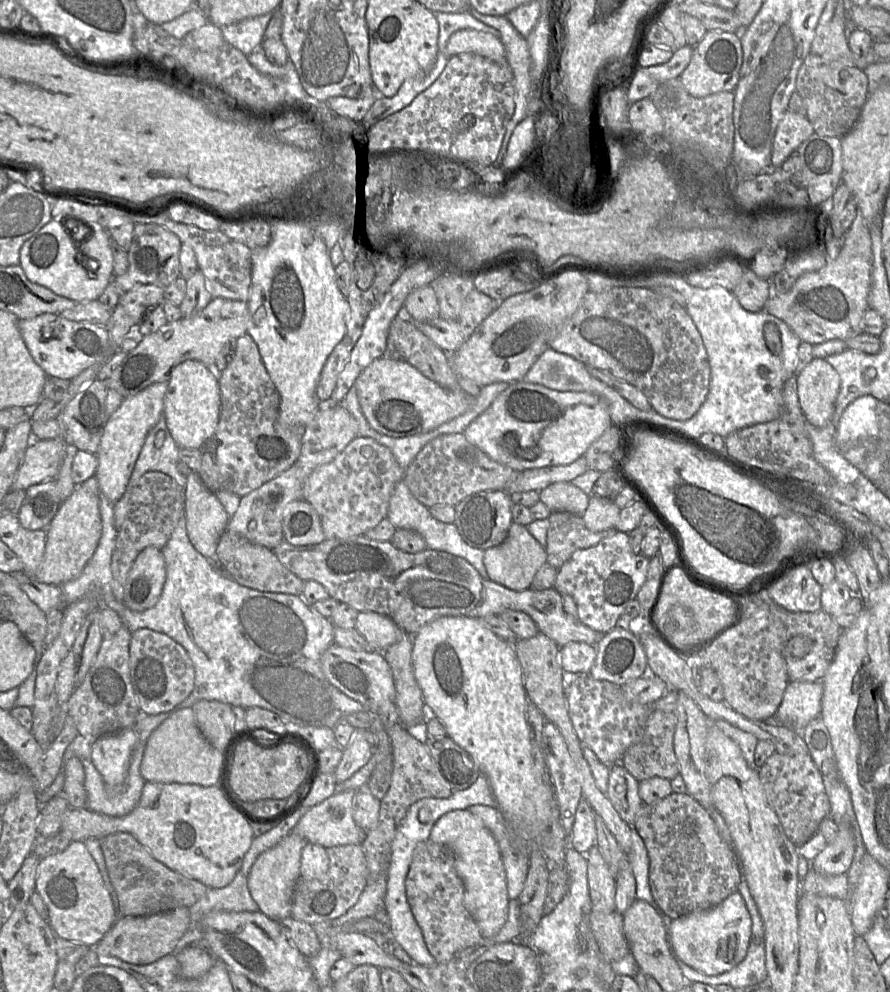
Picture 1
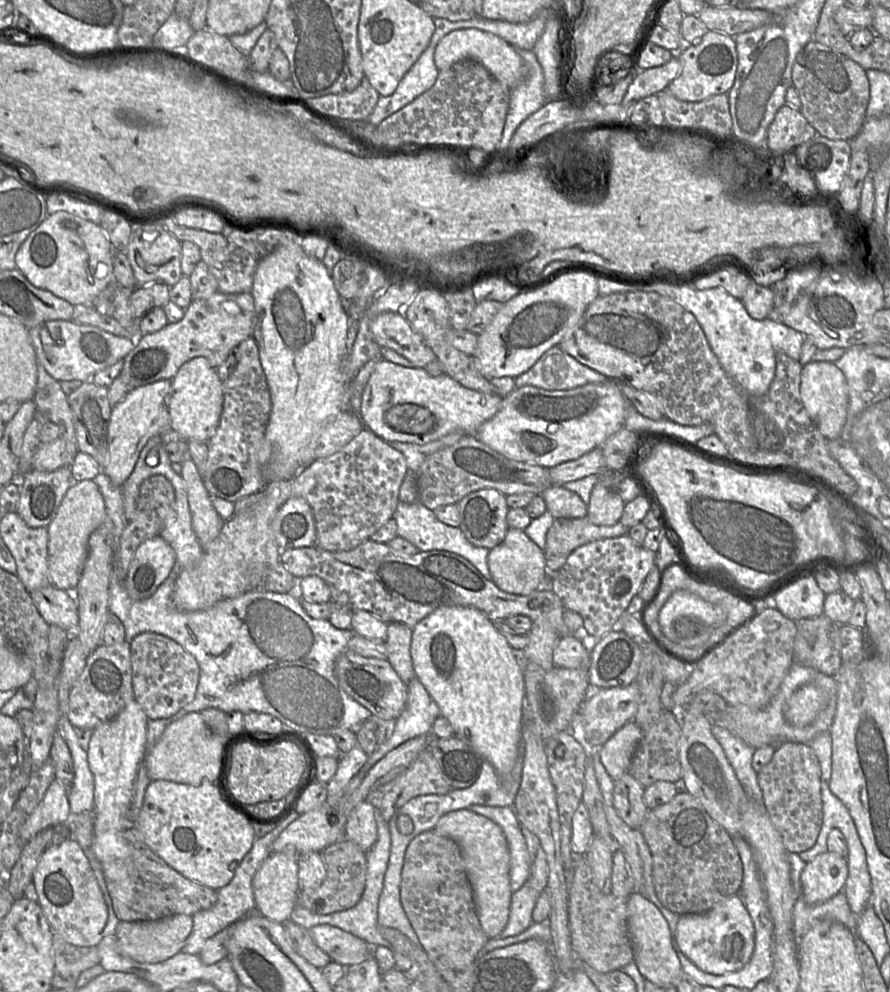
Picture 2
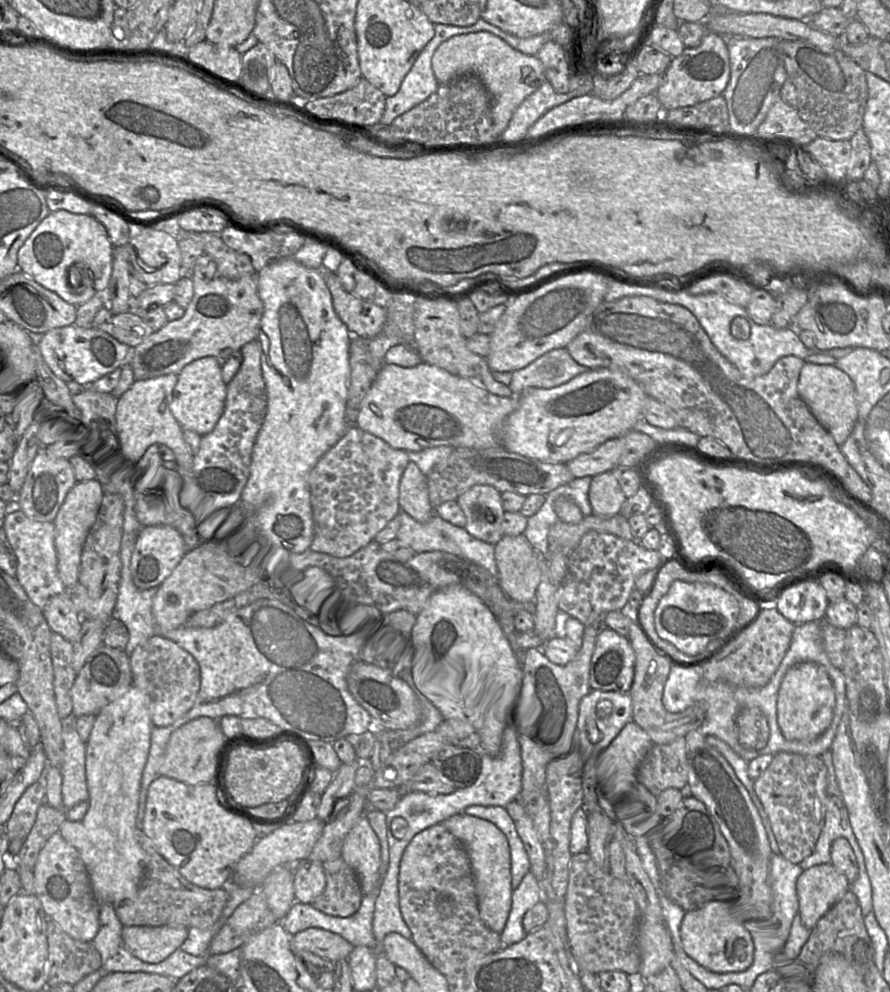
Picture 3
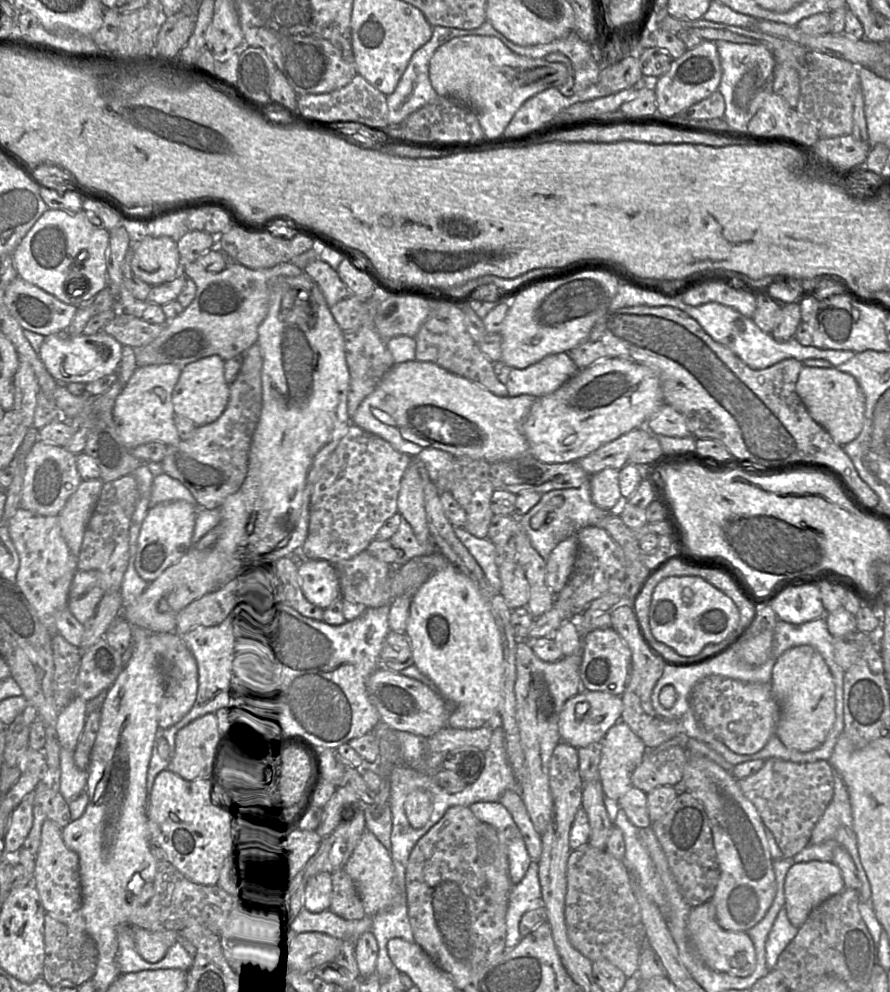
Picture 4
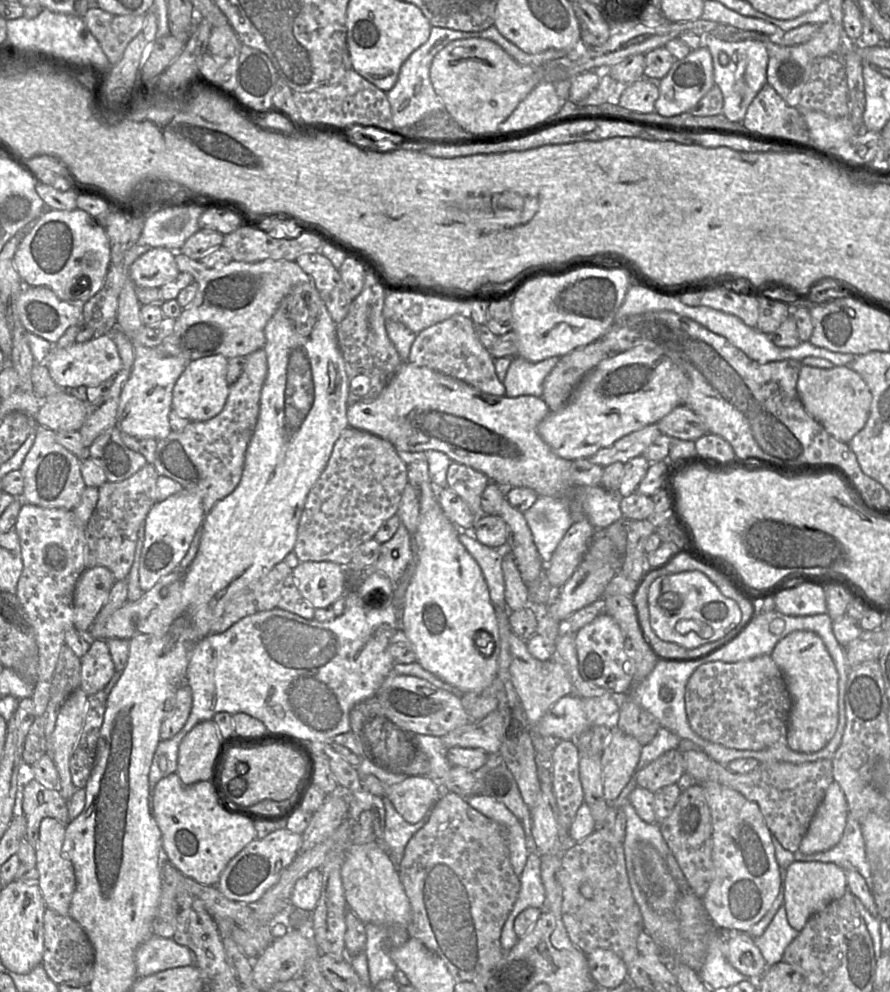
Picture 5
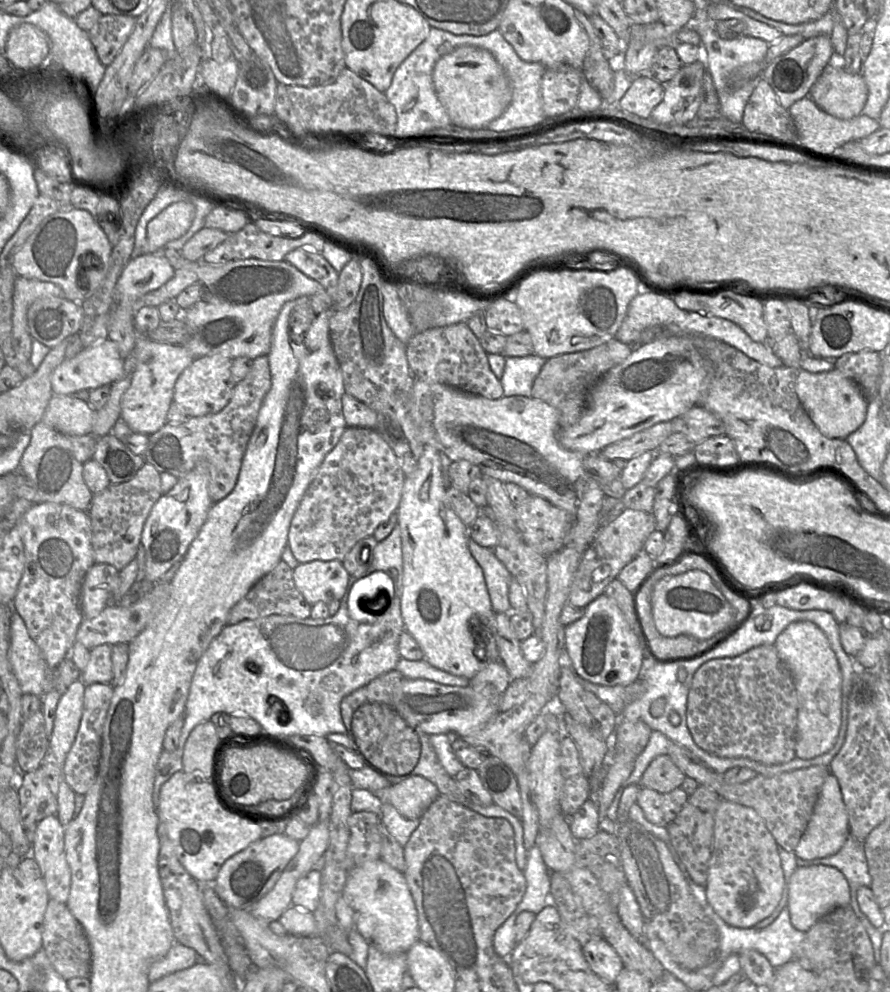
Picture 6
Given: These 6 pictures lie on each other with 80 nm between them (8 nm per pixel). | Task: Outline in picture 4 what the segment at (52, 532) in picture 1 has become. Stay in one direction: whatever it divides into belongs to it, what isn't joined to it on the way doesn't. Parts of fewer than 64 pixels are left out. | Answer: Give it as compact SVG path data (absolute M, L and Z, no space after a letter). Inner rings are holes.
M98 479L82 480L58 515L61 534L71 551L78 557L85 530L99 500L103 482Z

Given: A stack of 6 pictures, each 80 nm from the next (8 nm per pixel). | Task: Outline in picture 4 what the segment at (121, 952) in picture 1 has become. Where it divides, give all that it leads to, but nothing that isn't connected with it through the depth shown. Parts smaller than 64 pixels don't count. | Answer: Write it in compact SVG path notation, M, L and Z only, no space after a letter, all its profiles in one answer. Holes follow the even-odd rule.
M133 927L133 939L137 952L148 962L159 962L169 948L180 939L178 931L149 931Z

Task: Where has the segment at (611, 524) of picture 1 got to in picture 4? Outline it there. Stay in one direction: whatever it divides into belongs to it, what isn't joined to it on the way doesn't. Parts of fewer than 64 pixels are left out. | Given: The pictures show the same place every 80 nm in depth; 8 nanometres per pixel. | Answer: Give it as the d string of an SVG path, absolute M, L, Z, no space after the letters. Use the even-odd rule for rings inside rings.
M606 468L591 476L592 501L599 508L611 511L621 500L620 471Z

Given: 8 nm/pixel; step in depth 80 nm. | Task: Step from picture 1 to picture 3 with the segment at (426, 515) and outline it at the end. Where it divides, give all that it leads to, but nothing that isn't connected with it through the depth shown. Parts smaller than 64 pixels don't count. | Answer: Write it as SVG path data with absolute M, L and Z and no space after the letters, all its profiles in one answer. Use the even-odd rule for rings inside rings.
M400 509L399 516L401 519L401 525L396 538L405 546L414 550L416 554L432 551L444 551L457 555L461 558L465 558L468 561L486 569L490 575L498 581L498 568L495 560L495 545L483 542L473 537L464 529L464 527L460 528L451 524L435 512L436 511L434 511L434 514L427 522L421 523Z

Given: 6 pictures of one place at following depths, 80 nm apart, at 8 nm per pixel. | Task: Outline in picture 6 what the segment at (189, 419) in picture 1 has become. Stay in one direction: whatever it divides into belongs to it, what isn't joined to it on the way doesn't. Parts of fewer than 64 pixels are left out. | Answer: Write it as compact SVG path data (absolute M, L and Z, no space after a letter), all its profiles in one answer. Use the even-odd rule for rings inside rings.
M222 354L196 357L181 373L174 387L173 401L184 410L188 417L217 413L227 405L235 385L231 378L232 359L234 358Z

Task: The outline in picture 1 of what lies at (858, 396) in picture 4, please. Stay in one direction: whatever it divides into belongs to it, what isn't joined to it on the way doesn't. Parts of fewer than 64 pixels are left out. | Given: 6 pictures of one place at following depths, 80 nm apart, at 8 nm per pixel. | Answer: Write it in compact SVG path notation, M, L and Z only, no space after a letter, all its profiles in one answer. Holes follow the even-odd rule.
M814 358L796 375L797 393L807 421L826 426L834 412L840 390L840 376L824 358Z

